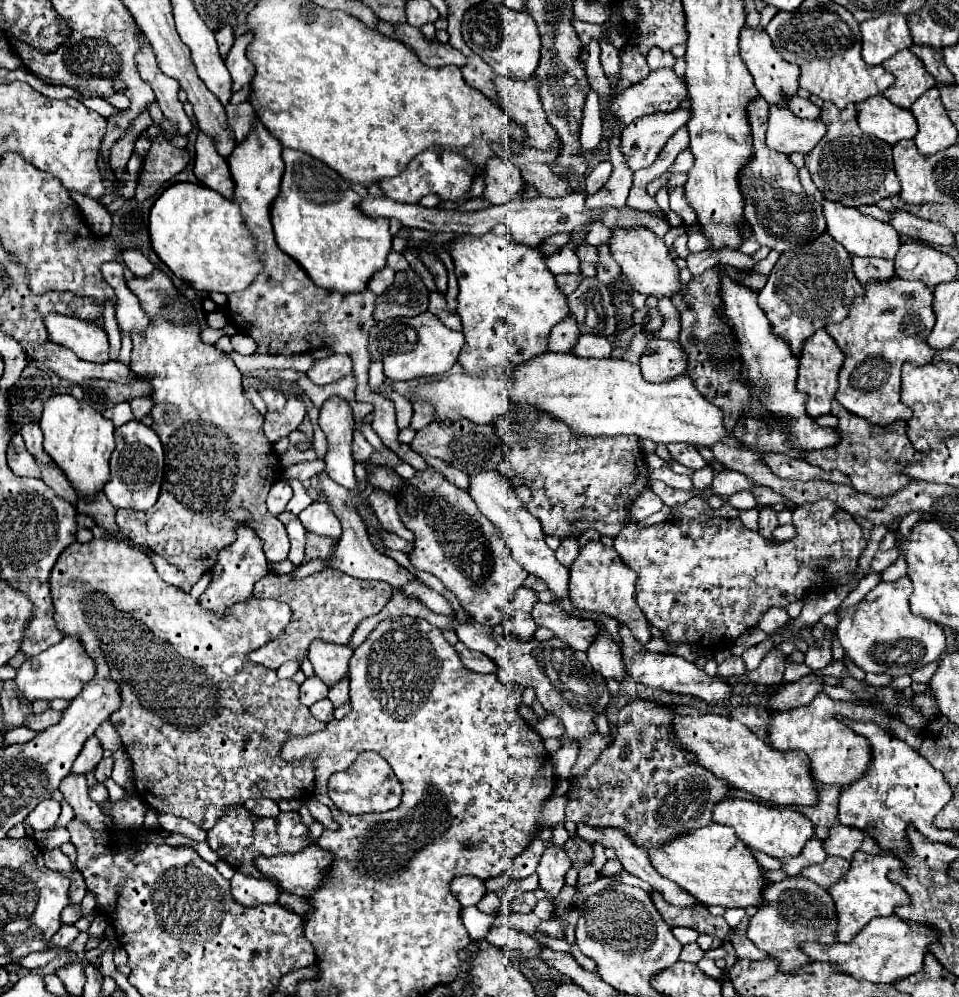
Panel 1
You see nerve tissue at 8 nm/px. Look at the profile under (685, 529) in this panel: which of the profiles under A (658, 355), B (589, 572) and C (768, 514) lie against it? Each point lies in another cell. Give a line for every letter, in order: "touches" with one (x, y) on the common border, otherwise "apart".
A: apart
B: touches (635, 584)
C: touches (764, 536)

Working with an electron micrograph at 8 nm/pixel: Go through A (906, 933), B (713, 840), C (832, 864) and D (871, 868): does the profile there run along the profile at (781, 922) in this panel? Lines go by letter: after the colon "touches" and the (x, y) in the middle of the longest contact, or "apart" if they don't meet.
A: touches (812, 941)
B: touches (762, 895)
C: touches (813, 881)
D: touches (835, 913)

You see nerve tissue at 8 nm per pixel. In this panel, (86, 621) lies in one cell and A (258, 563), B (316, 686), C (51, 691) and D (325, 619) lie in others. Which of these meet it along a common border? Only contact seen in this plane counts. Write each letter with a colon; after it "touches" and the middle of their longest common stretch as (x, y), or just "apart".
A: touches (228, 610)
B: touches (299, 699)
C: touches (85, 650)
D: touches (274, 638)

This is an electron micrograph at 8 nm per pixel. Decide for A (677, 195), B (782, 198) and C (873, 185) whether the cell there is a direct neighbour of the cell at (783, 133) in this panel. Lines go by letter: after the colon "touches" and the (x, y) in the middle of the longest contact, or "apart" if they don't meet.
A: apart
B: touches (765, 135)
C: touches (822, 138)

